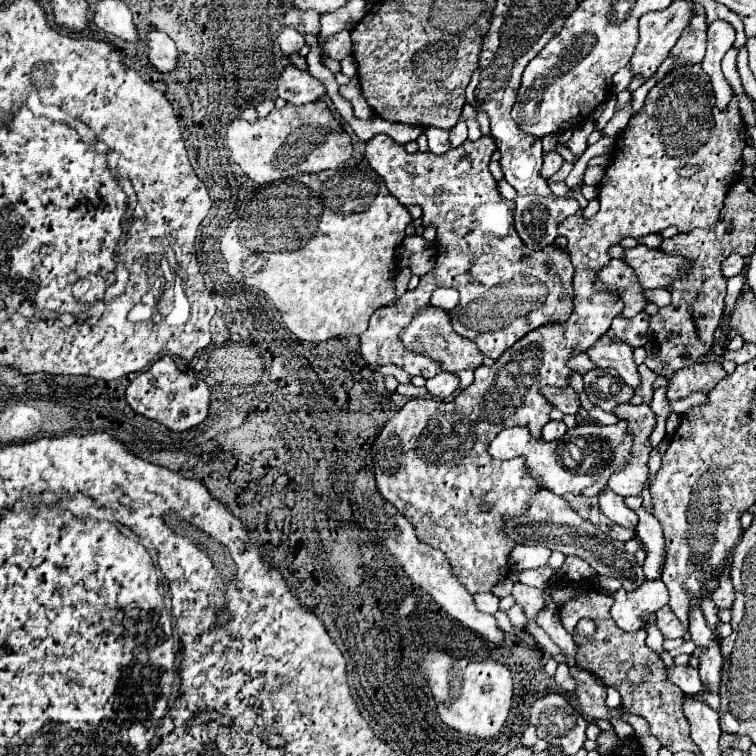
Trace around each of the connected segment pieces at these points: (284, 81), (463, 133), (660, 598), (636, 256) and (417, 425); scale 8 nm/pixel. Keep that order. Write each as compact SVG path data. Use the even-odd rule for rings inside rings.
M287 66L279 74L277 94L279 98L291 104L307 104L323 98L325 86L317 78L313 78L309 72L303 72L295 66Z
M461 118L461 120L455 124L455 128L449 130L449 144L455 148L455 146L463 144L465 140L467 140L467 124L465 124L465 120Z
M647 580L633 592L627 592L623 588L617 590L611 616L621 630L635 632L645 626L641 620L641 614L645 610L643 604L657 604L657 602L667 602L667 586L661 580L651 580L651 582Z
M647 246L625 250L621 260L635 272L643 288L667 286L669 282L675 282L679 274L691 270L691 264L685 258L677 254L665 254Z
M695 64L695 66L675 68L673 72L669 72L659 84L655 84L655 86L649 90L649 94L647 94L647 98L645 98L645 104L643 104L643 110L639 112L639 116L633 118L633 120L629 120L629 126L625 128L625 132L617 136L615 150L613 150L613 160L611 160L609 168L605 170L605 176L603 176L603 180L601 180L601 184L599 184L599 196L597 196L597 200L599 200L599 204L601 204L601 210L599 210L591 220L585 220L583 216L577 216L577 214L575 214L575 216L567 218L567 220L559 226L559 234L567 238L567 248L569 248L571 264L573 264L573 268L575 268L575 276L573 276L573 288L575 288L573 304L575 304L575 310L573 310L573 314L569 316L569 320L563 322L563 324L555 324L555 326L549 326L549 324L547 324L547 326L541 326L541 328L529 332L525 338L521 338L519 342L515 342L515 344L513 344L513 346L511 346L511 348L509 348L509 350L507 350L507 352L493 364L493 366L489 366L489 368L487 368L487 366L479 366L479 368L475 368L475 380L473 380L473 384L471 384L467 390L463 390L453 402L441 402L441 400L433 400L433 398L411 398L411 400L409 400L399 412L395 412L395 414L389 418L389 422L383 426L383 430L381 430L381 434L377 436L375 446L373 446L373 454L379 456L379 460L385 460L385 464L391 464L391 466L387 466L387 468L391 468L391 470L377 470L377 472L375 472L375 480L377 480L377 486L379 486L381 496L383 496L387 502L391 502L399 512L403 512L403 516L413 524L413 528L415 528L415 532L417 532L417 538L419 538L421 542L429 544L431 548L441 550L441 552L445 554L445 558L449 558L449 564L451 564L451 568L453 568L453 574L455 574L455 576L459 578L459 582L469 590L469 594L491 592L493 586L495 586L499 580L503 580L503 578L507 576L507 572L509 572L507 560L509 560L509 552L515 548L515 542L509 540L505 534L501 534L501 526L503 526L503 522L505 522L507 518L523 514L523 512L527 510L527 500L539 490L539 486L535 484L535 480L527 474L527 468L525 468L525 460L523 460L523 458L495 460L495 458L491 458L491 456L487 454L487 446L489 446L489 442L491 442L503 428L509 428L509 426L527 426L527 428L531 430L531 434L533 434L535 438L539 438L539 436L541 436L541 428L549 422L549 412L551 412L553 406L551 406L551 404L549 404L537 390L543 388L543 386L559 386L559 388L565 388L565 386L567 386L567 380L569 380L569 376L571 376L571 370L567 368L567 360L569 360L573 354L585 352L589 346L593 346L593 344L601 338L601 334L605 334L605 332L609 330L611 320L613 320L617 314L621 314L621 300L619 300L615 294L609 294L609 292L595 292L595 290L593 290L593 280L595 280L595 276L597 276L597 270L599 270L601 266L605 266L605 264L611 260L611 258L609 258L609 246L619 244L619 240L625 238L625 236L639 238L639 236L647 236L647 234L651 234L651 232L657 232L657 234L659 234L659 232L663 232L663 230L669 228L669 226L677 226L679 232L691 232L691 230L695 230L695 228L709 228L709 226L713 226L713 224L717 222L717 218L719 218L719 212L721 212L721 208L723 208L723 198L727 196L731 184L735 184L735 182L741 180L741 170L743 170L741 152L743 152L745 146L747 146L747 130L745 130L745 124L743 124L741 114L739 114L739 102L737 102L737 98L733 98L733 102L729 104L729 110L727 110L727 112L721 112L721 110L715 106L715 94L711 92L709 78L707 78L705 72L701 70L701 66ZM683 166L701 166L701 170L699 170L695 176L691 176L691 178L681 178L681 176L677 176L677 170L683 168ZM399 464L403 464L401 470L397 470ZM481 504L491 504L491 510L485 514L485 510L481 508Z

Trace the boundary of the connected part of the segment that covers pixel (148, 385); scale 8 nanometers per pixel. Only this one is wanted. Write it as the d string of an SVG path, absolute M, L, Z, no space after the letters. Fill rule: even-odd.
M163 356L127 386L125 400L133 412L155 420L173 432L185 432L205 420L209 408L209 388L203 380L179 372L175 362L169 356Z

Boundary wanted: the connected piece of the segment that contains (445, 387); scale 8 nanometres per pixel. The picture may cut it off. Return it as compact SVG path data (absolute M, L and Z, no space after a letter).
M441 372L437 374L435 378L429 378L425 388L431 396L437 396L437 398L445 398L445 396L451 396L455 390L457 390L457 384L459 384L459 378L455 374L449 374L449 372Z

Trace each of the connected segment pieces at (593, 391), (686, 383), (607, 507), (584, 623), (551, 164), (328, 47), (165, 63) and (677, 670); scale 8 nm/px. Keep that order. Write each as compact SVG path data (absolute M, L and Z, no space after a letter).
M595 368L583 376L583 382L589 400L605 412L613 412L615 406L629 402L633 396L633 390L621 382L615 370Z
M697 362L689 368L675 372L671 378L667 378L669 386L667 386L665 396L669 400L681 400L681 398L685 398L693 392L709 392L725 376L727 374L725 374L721 364L717 364L717 362Z
M605 490L605 494L599 494L599 510L619 526L625 526L625 528L637 526L637 514L625 506L619 494L613 494L611 490Z
M581 620L579 626L577 626L577 630L575 630L575 642L581 644L583 640L587 640L593 634L595 634L595 624L589 622L589 620Z
M547 152L543 158L543 166L541 166L541 176L543 178L551 178L563 164L565 160L557 154L557 152Z
M341 30L335 36L329 36L323 42L323 50L333 60L341 62L343 58L347 58L353 52L353 42L351 42L351 36L349 36L349 30Z
M155 30L147 34L147 56L159 72L169 72L177 66L177 48L163 32Z
M671 666L667 668L667 678L683 690L683 694L693 696L703 688L703 682L699 678L699 670L691 666Z

